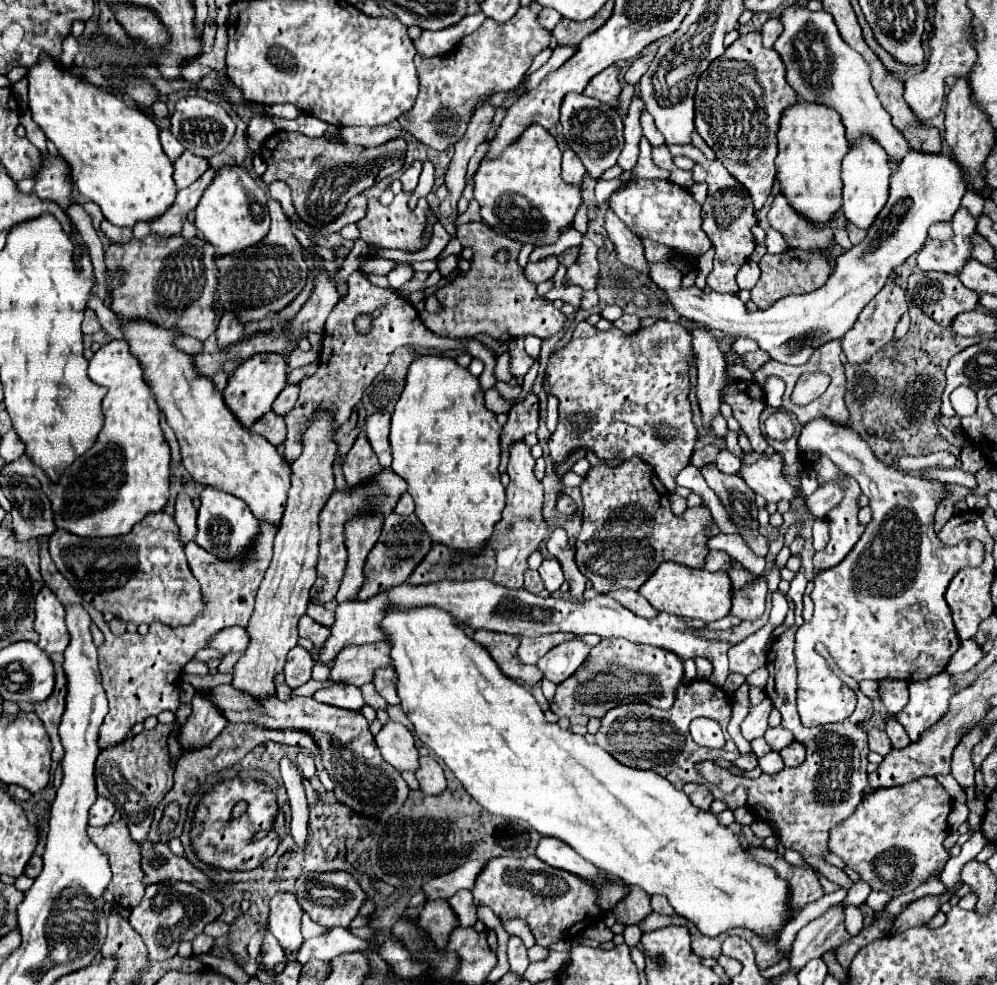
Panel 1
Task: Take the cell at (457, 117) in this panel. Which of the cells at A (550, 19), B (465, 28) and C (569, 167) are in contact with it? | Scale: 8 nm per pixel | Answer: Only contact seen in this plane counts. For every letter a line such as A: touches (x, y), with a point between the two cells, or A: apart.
A: touches (540, 24)
B: touches (454, 46)
C: apart

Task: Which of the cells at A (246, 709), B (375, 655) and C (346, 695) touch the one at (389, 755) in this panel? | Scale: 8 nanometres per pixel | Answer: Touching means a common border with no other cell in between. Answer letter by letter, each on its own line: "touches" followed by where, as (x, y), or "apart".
A: touches (383, 757)
B: apart
C: apart

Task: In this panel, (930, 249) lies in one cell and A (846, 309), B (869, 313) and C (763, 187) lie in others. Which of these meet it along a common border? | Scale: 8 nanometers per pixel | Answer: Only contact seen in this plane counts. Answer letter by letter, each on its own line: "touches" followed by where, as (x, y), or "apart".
A: touches (922, 246)
B: apart
C: apart

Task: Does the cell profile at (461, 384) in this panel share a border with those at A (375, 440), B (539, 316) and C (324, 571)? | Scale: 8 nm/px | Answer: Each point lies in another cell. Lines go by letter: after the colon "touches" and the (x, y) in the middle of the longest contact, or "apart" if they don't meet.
A: touches (389, 442)
B: apart
C: touches (400, 478)

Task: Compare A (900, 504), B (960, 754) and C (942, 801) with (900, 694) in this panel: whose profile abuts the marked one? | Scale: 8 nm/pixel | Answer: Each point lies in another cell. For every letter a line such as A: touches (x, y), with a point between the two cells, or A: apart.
A: touches (895, 679)
B: apart
C: apart

